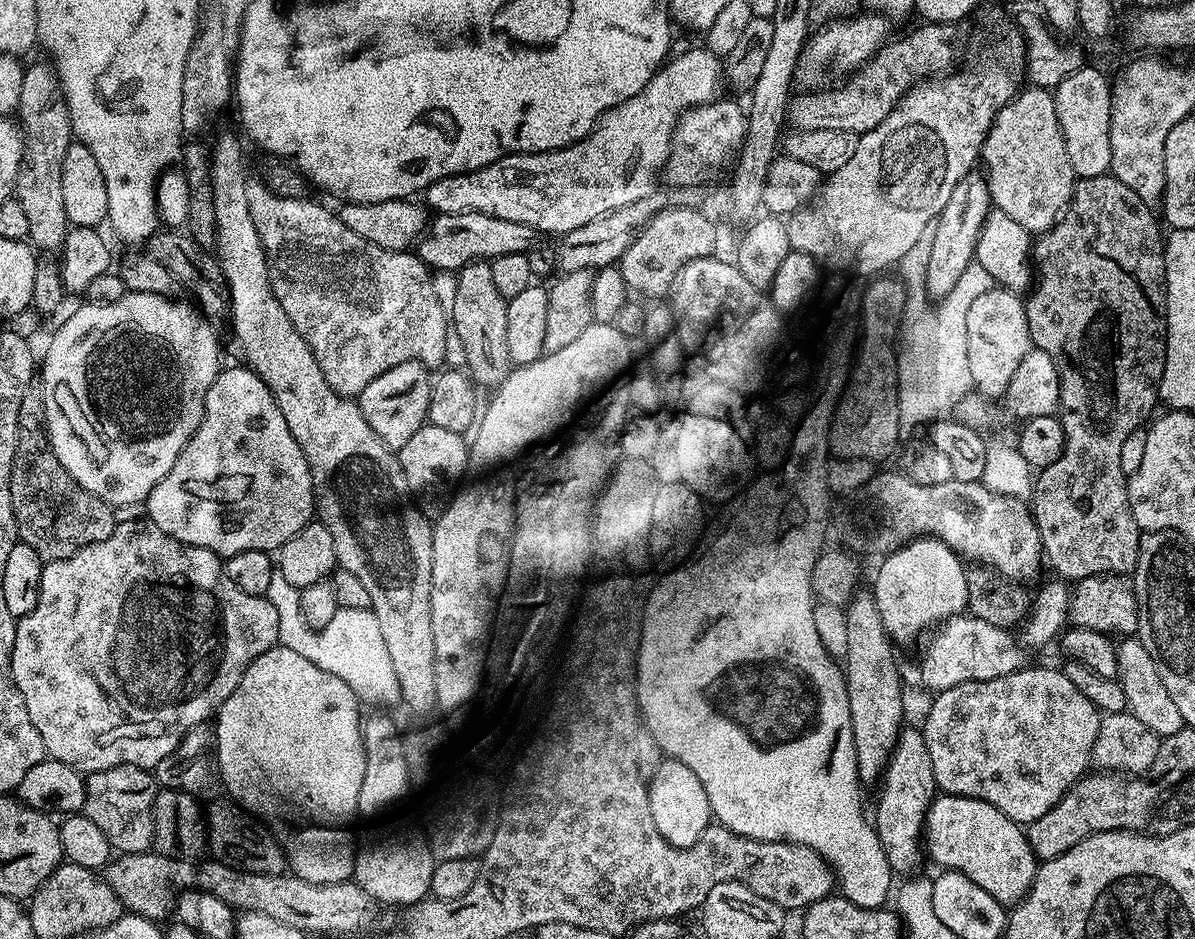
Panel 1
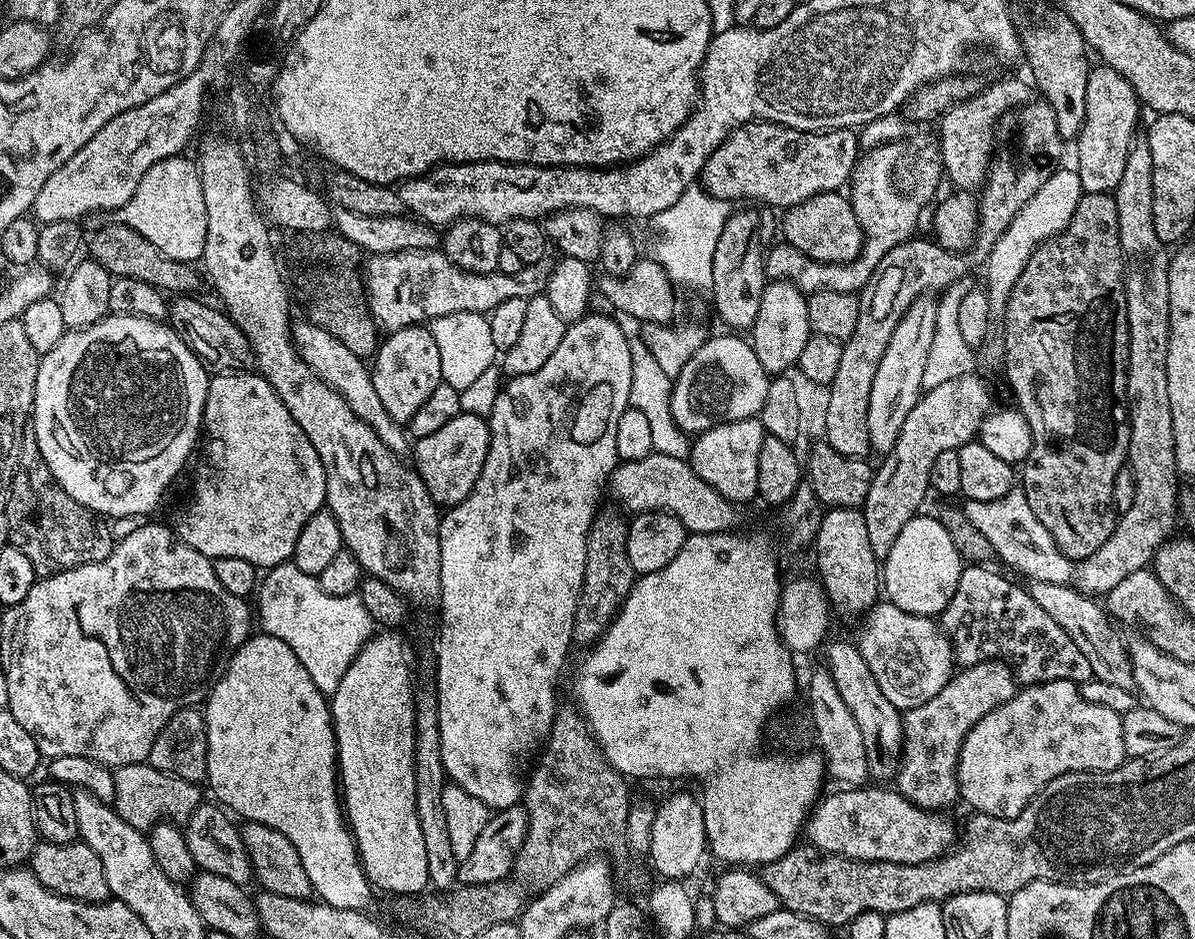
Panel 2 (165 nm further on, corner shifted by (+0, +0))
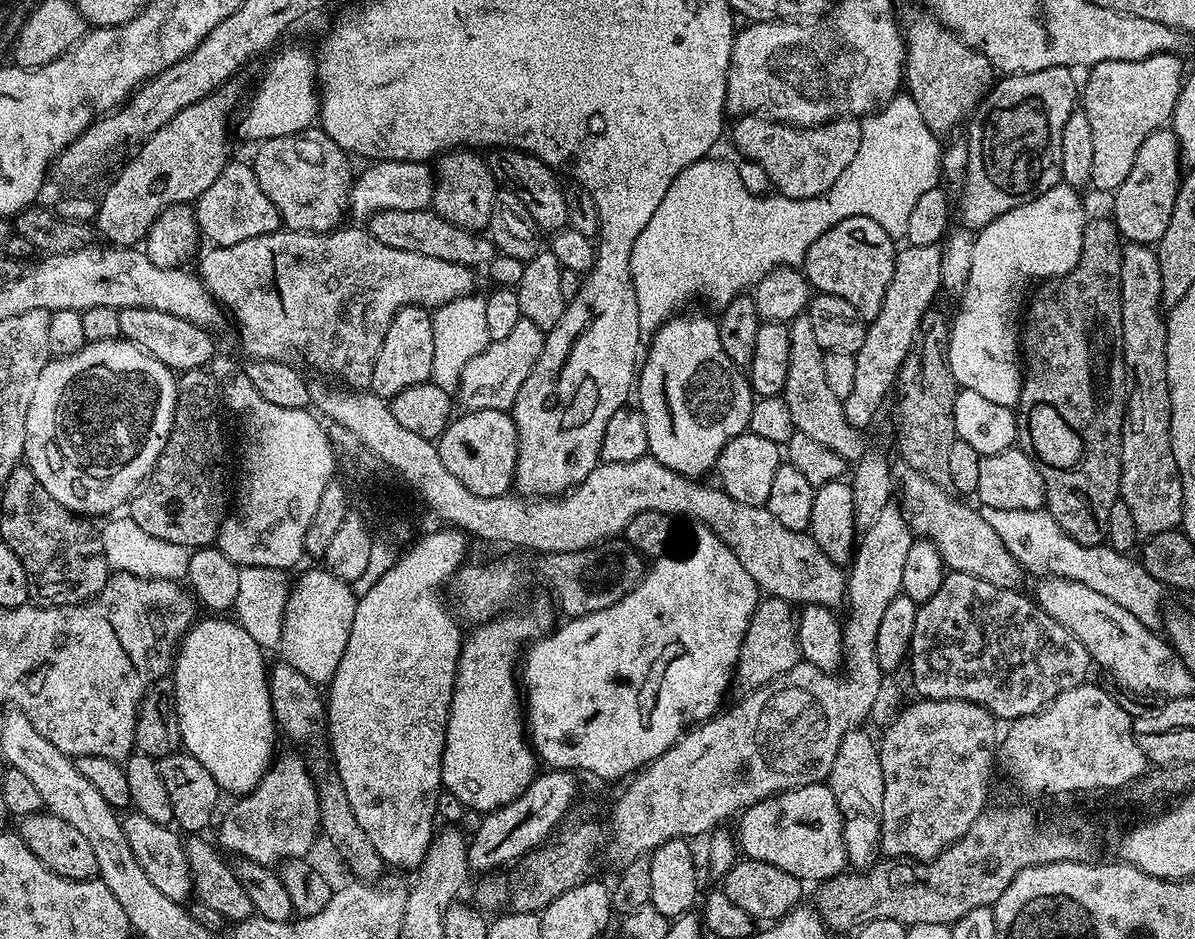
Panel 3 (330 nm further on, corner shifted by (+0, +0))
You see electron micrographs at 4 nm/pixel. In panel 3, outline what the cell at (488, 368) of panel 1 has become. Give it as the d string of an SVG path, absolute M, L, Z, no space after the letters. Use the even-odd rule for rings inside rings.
M453 150L443 153L435 161L436 185L430 208L442 218L446 218L446 222L454 222L454 226L462 226L462 230L483 233L494 210L498 177L492 171L489 161L485 157L483 160L480 156L483 155L476 150Z

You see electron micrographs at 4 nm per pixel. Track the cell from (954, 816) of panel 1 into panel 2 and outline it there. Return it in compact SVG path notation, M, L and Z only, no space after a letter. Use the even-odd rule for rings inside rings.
M848 786L844 792L832 792L823 797L809 812L807 821L802 829L803 835L808 835L807 843L813 848L819 848L821 852L829 852L831 856L845 856L851 860L881 860L882 862L898 862L899 864L921 864L927 860L935 860L938 856L943 856L945 852L953 847L954 841L958 836L958 824L940 810L931 808L919 808L914 802L910 802L906 797L892 786L872 786L876 788L868 788L869 786Z

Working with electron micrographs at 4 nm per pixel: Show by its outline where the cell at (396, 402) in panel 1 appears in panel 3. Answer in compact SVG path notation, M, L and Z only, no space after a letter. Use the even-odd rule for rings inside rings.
M416 304L398 310L394 322L390 322L390 330L386 330L386 338L382 338L382 350L378 350L378 358L372 363L371 391L377 396L391 398L406 386L427 384L432 378L434 366L434 326L432 312L419 308Z

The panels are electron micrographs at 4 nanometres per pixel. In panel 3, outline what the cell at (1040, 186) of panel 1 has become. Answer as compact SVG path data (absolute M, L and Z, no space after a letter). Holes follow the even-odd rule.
M927 11L924 12L916 12L913 16L903 17L902 20L902 35L906 53L904 58L906 92L912 97L914 106L918 106L926 126L930 126L930 130L934 133L945 134L944 132L958 127L960 123L961 127L969 119L970 113L980 103L993 83L994 69L992 63L982 53L976 52L956 33L944 27L935 16Z

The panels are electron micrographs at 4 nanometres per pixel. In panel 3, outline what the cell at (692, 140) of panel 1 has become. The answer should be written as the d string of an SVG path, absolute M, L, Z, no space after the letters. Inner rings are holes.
M744 114L736 125L731 125L730 136L740 147L740 156L760 164L769 175L771 187L779 195L790 198L814 198L821 196L854 162L858 154L858 142L862 142L861 121L856 118L831 120L814 128L801 128L782 124L779 120L760 114ZM741 119L741 120L740 120Z

